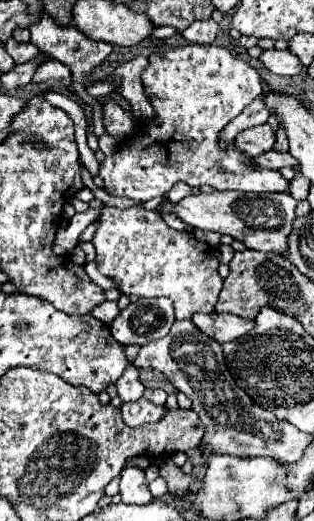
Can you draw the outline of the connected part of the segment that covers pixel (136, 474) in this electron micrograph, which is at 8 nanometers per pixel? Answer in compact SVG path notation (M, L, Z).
M127 463L125 469L121 471L121 499L123 503L133 503L133 505L145 505L155 499L149 491L143 469L139 469L133 463Z

